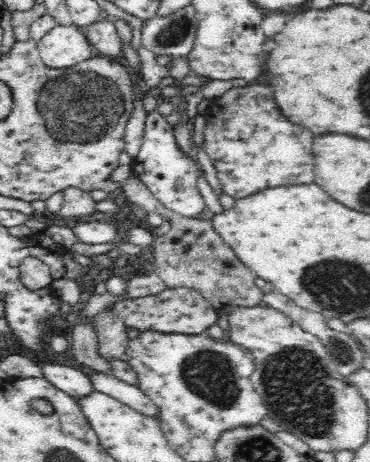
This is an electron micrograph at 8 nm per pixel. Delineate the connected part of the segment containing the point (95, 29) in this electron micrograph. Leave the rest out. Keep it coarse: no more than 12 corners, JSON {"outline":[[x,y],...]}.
{"outline":[[113,19],[81,31],[98,57],[125,65],[124,40]]}

